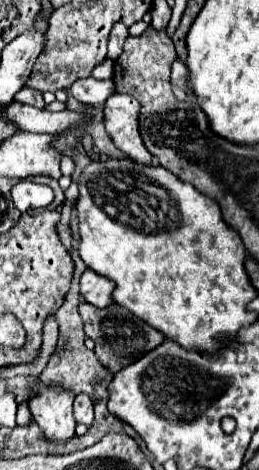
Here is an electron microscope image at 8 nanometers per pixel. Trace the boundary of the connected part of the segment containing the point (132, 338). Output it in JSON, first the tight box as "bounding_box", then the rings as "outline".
{"bounding_box":[78,302,166,374],"outline":[[[80,302],[78,312],[82,316],[84,322],[84,332],[90,340],[94,340],[96,348],[96,356],[100,358],[100,362],[112,370],[114,374],[126,366],[130,366],[132,362],[136,362],[138,358],[142,358],[144,354],[148,354],[150,350],[154,350],[158,344],[166,342],[166,336],[162,332],[158,332],[156,328],[148,326],[146,322],[142,322],[140,318],[132,316],[130,310],[126,310],[124,306],[118,304],[110,304],[108,308],[96,308],[88,302]]]}

